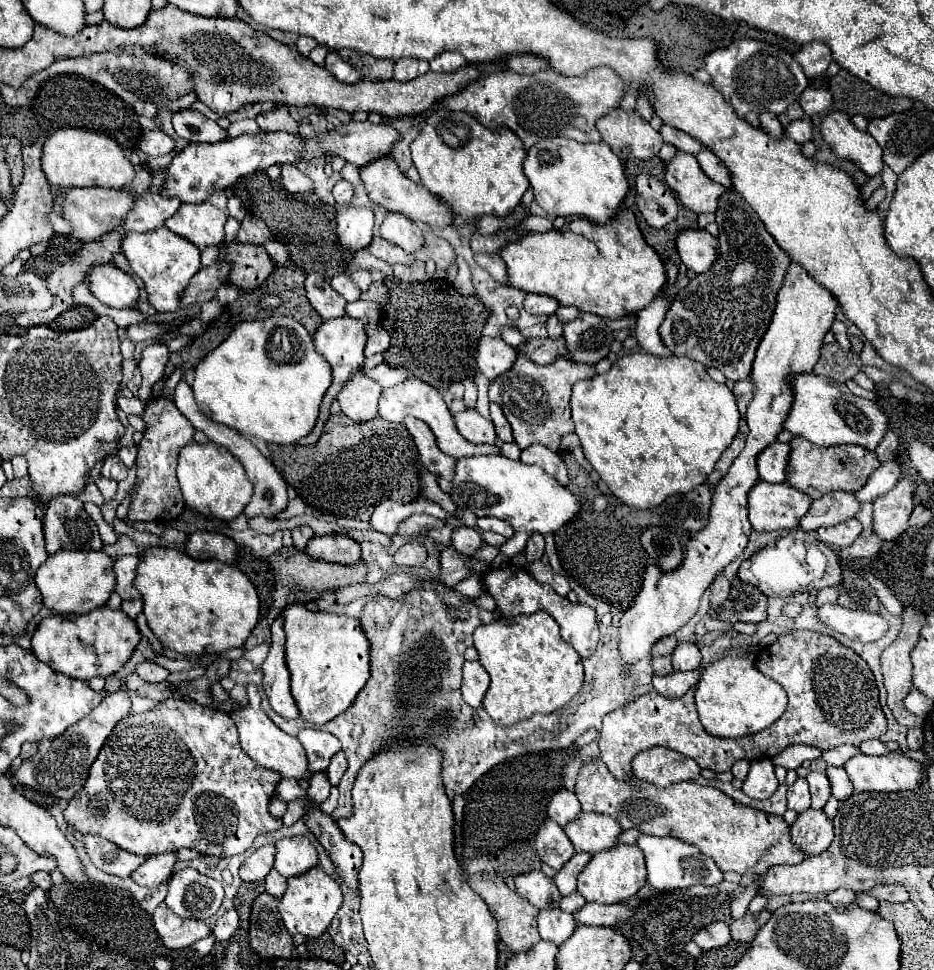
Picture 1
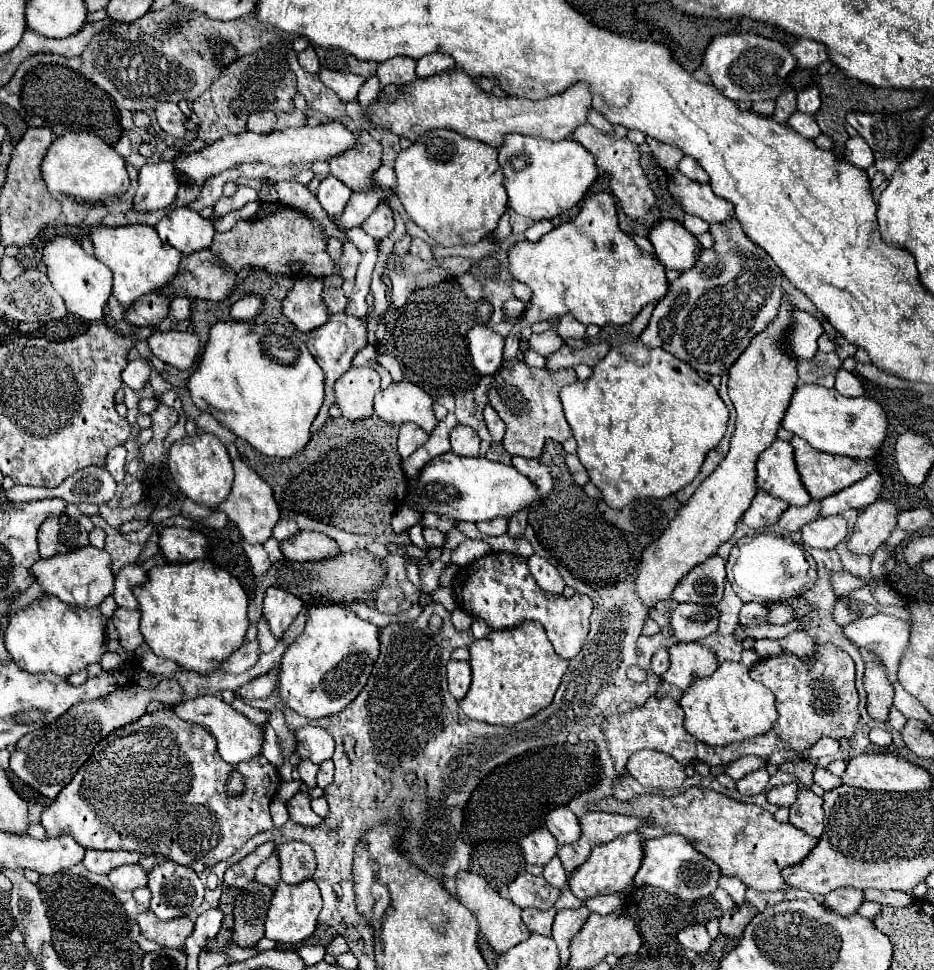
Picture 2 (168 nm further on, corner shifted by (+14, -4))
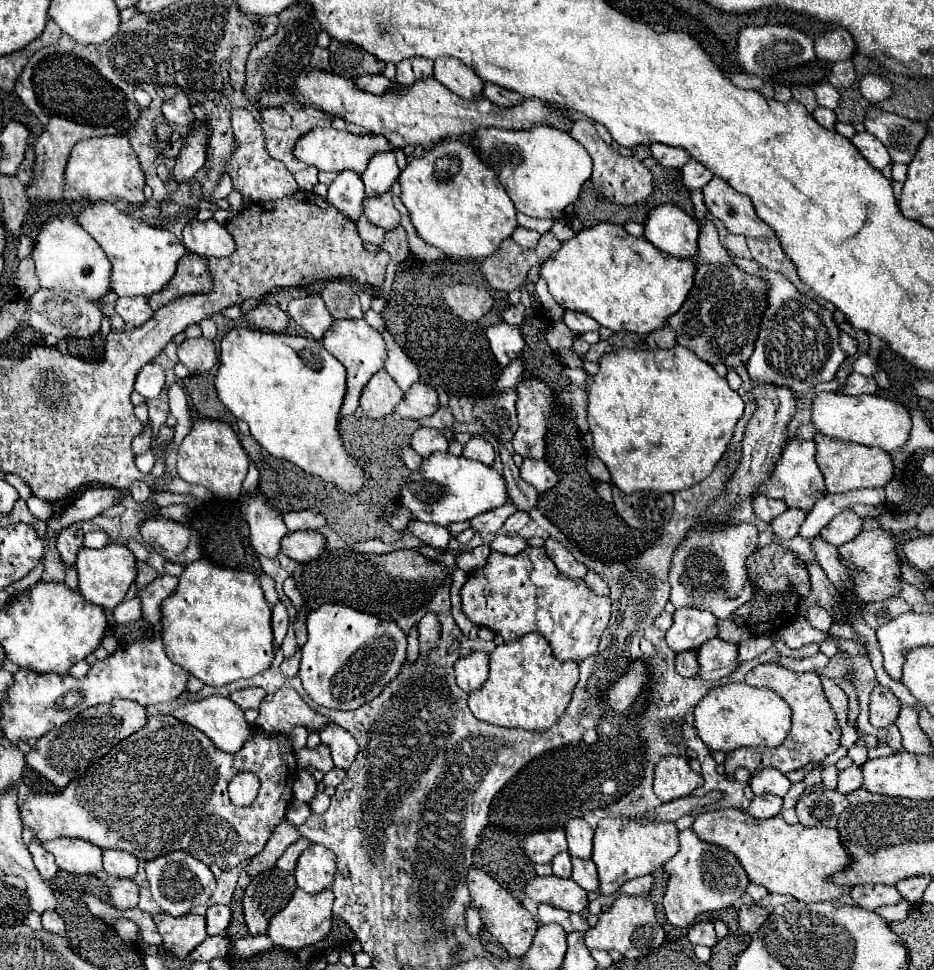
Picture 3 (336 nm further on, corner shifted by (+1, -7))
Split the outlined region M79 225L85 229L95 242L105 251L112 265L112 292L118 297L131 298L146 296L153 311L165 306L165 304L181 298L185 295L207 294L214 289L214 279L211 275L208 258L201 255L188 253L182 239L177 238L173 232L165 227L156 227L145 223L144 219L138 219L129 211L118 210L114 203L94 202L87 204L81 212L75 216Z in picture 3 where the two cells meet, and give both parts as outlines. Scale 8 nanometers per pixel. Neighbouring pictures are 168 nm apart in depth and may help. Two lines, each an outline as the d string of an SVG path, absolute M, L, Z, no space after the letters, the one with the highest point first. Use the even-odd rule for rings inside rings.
M94 202L87 204L75 216L95 242L105 251L112 265L112 292L118 297L152 296L169 284L177 271L177 265L188 250L173 232L165 227L156 227L138 219L129 211L118 210L114 203Z
M187 253L181 258L177 271L169 284L161 291L149 296L149 304L153 311L165 304L185 295L207 294L214 289L214 279L211 275L208 258Z

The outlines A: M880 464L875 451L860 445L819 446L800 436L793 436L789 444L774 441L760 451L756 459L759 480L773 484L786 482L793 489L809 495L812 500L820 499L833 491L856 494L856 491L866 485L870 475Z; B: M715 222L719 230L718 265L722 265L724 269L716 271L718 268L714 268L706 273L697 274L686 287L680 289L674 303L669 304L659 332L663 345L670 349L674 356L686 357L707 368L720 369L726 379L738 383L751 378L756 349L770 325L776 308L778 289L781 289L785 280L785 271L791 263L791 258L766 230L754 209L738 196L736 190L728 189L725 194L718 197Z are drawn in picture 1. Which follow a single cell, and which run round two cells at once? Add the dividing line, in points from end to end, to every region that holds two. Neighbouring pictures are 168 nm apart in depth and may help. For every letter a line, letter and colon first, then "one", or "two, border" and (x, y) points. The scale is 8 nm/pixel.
A: two, border (789, 444), (787, 464), (784, 471), (785, 481)
B: one

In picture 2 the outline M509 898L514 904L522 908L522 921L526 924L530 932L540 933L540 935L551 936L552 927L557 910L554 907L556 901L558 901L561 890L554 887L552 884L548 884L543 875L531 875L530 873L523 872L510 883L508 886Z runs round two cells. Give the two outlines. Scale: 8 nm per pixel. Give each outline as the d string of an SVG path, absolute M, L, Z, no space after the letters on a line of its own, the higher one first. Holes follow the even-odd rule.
M523 872L508 886L509 898L518 907L548 910L558 901L561 890L548 884L543 875L531 875Z
M555 907L548 910L527 908L521 914L522 921L530 932L540 933L540 935L545 936L551 936L555 915L557 915Z

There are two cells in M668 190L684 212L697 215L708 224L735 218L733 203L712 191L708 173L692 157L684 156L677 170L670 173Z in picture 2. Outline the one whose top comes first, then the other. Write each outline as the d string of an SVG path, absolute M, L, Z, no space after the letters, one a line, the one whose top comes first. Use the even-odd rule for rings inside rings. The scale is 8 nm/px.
M684 156L680 163L678 163L677 170L685 177L688 177L688 179L692 179L692 181L697 181L698 183L709 182L708 173L706 173L702 165L692 157Z
M675 170L670 173L668 190L684 212L697 215L708 224L724 223L735 218L733 203L716 195L710 182L692 181Z

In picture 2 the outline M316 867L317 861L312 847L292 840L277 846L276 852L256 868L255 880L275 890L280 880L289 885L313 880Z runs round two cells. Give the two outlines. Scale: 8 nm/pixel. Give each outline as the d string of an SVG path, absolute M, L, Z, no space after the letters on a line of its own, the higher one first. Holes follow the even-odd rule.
M294 840L276 847L280 858L281 880L289 885L298 885L313 880L317 861L314 851L306 843Z
M277 852L273 853L267 860L261 863L261 865L256 868L256 878L255 880L264 885L269 885L272 890L278 886L281 880L280 873L280 858Z

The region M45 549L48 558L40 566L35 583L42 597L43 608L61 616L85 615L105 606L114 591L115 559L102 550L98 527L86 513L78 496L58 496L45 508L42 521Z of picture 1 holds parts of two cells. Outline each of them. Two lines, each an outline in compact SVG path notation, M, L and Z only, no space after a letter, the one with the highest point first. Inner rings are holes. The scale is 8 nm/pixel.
M58 496L45 508L42 521L47 555L60 550L102 550L98 527L78 496Z
M60 550L48 556L35 576L43 608L51 614L72 616L105 606L116 584L114 560L104 550Z

